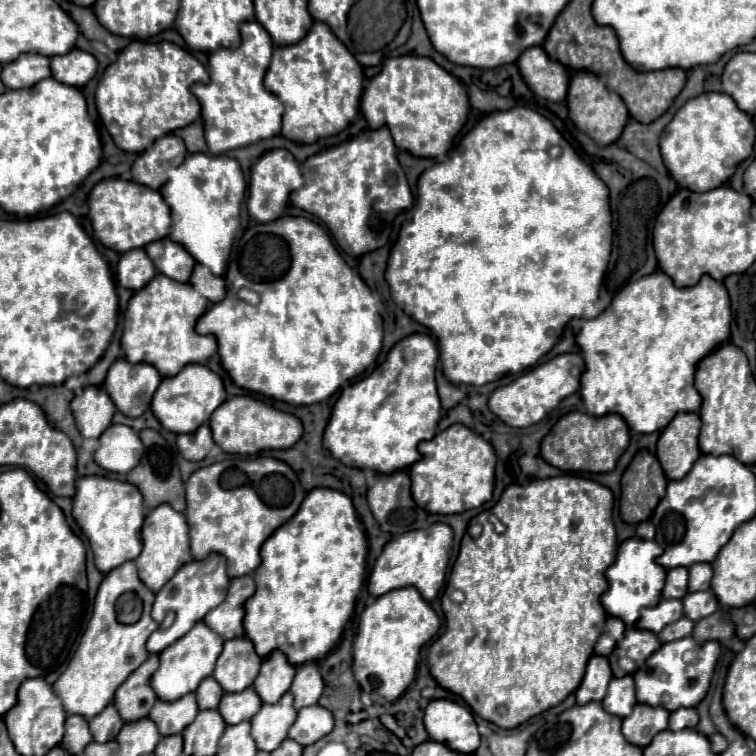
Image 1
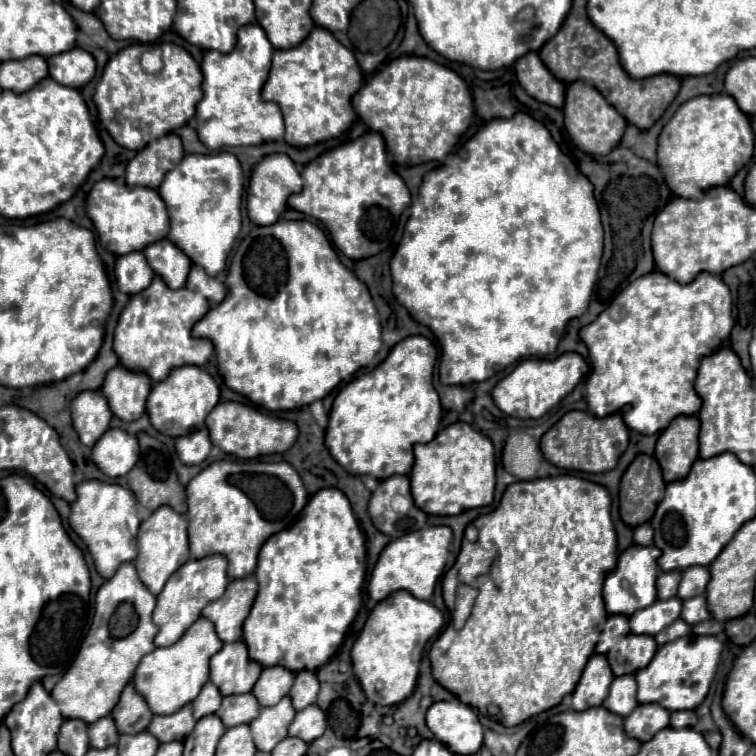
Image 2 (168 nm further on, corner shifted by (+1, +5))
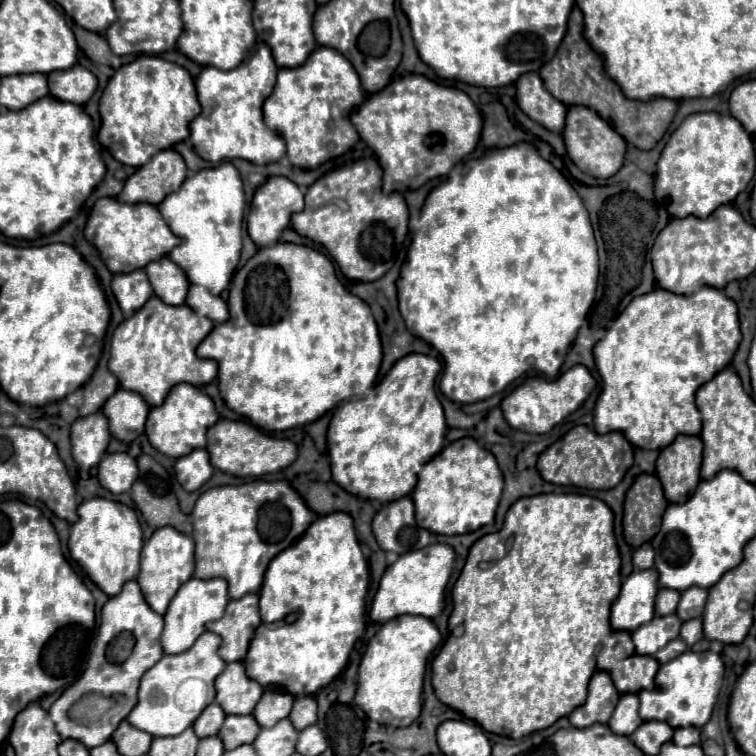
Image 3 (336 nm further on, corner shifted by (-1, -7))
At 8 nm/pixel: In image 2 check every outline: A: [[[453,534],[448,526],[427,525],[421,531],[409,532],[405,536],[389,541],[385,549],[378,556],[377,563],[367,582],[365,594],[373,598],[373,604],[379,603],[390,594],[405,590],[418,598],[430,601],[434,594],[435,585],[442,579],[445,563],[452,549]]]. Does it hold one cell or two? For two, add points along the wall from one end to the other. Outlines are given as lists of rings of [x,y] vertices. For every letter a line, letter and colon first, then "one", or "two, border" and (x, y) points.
A: one

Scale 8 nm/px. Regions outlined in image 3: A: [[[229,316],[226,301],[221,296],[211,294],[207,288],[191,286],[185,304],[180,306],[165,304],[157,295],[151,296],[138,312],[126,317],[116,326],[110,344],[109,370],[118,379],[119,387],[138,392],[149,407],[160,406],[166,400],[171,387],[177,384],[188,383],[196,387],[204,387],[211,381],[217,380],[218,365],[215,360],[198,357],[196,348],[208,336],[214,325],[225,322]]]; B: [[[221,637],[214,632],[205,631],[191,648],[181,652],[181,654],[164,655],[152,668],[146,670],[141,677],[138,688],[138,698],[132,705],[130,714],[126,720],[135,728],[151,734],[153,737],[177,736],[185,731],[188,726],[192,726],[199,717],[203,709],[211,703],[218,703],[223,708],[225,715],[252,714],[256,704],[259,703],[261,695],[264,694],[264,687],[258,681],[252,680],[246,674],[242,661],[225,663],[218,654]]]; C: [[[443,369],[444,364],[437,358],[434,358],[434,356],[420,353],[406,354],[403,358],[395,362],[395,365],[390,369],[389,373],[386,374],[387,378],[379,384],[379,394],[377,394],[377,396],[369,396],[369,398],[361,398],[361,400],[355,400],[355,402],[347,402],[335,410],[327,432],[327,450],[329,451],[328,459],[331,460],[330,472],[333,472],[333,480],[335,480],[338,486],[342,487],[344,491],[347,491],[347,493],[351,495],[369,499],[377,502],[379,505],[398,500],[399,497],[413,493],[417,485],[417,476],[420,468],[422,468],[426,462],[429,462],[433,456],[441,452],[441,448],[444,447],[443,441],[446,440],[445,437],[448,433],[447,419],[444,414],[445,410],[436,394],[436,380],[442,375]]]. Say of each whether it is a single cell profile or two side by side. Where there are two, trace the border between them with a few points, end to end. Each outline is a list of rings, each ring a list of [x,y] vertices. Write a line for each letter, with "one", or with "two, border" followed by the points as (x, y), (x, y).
A: two, border (184, 304), (197, 314), (208, 317), (214, 324)
B: two, border (226, 663), (213, 681), (215, 690), (214, 702)
C: one

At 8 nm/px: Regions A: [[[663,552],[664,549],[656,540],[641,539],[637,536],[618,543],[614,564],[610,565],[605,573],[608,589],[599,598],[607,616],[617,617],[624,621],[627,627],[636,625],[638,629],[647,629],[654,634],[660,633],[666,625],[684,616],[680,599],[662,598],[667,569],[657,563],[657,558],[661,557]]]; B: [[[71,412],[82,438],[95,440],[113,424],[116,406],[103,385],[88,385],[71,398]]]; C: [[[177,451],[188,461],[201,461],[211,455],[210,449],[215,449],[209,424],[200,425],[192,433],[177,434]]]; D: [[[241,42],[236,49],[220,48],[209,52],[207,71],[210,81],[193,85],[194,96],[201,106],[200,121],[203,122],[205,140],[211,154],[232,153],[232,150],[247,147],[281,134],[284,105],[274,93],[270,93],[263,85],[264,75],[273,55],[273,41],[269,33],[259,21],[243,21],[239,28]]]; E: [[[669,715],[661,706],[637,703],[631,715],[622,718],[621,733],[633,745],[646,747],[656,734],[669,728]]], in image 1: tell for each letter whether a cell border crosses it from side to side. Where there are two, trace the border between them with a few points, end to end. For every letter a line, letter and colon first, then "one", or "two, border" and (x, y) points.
A: two, border (662, 599), (652, 607), (648, 607), (641, 614), (636, 624)
B: one
C: one
D: one
E: one

